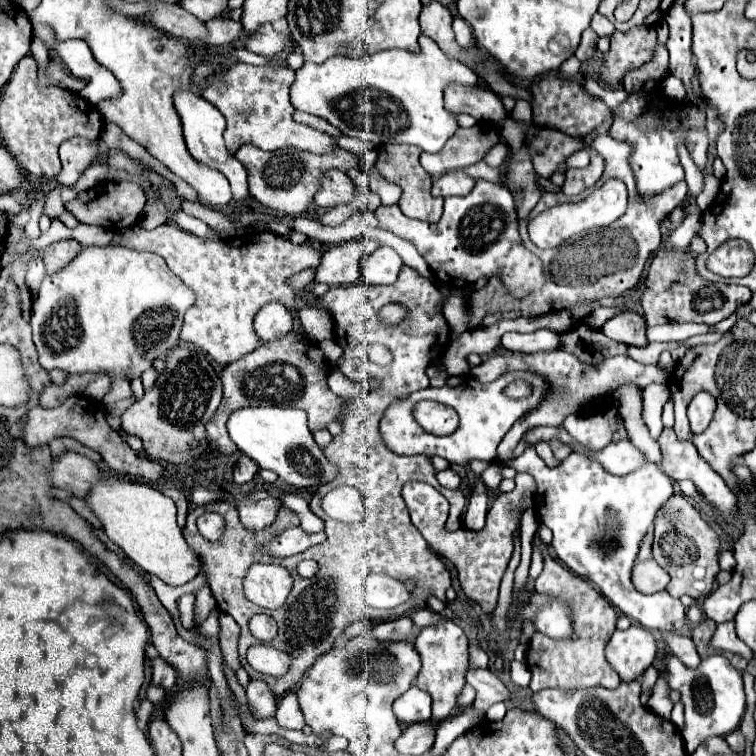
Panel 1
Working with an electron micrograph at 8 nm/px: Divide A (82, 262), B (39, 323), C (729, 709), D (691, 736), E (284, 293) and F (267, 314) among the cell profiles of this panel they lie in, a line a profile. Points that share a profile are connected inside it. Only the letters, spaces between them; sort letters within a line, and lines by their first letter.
A B
C D
E
F

